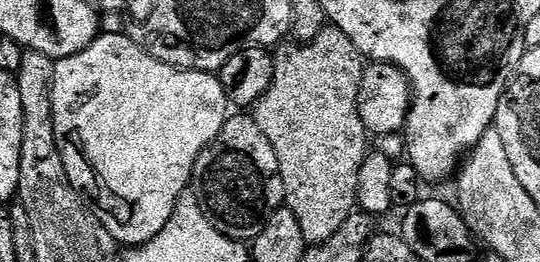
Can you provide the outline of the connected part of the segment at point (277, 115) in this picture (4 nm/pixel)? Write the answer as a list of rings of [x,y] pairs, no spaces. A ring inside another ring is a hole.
[[[326,27],[310,42],[291,44],[275,50],[272,82],[266,95],[254,106],[254,120],[262,135],[270,139],[274,155],[278,155],[286,208],[298,219],[298,227],[302,227],[309,246],[317,246],[327,243],[358,205],[360,172],[370,152],[370,134],[358,111],[366,59],[342,31],[331,27]]]

